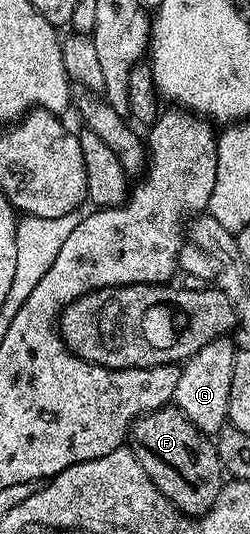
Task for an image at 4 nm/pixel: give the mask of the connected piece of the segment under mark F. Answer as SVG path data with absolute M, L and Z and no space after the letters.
M167 405L134 420L128 433L128 446L144 467L145 473L152 478L156 490L160 490L166 495L185 516L195 518L204 516L217 502L224 483L224 473L219 462L217 445L205 433L201 433L175 405Z

